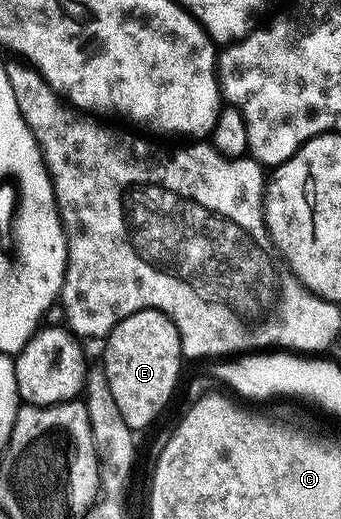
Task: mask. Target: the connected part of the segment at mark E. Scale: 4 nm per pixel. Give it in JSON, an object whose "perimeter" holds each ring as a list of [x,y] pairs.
{"perimeter":[[[161,311],[131,313],[109,332],[105,343],[103,366],[111,397],[123,413],[123,421],[134,433],[141,433],[157,419],[157,414],[169,403],[177,378],[181,375],[181,342],[175,325]]]}

